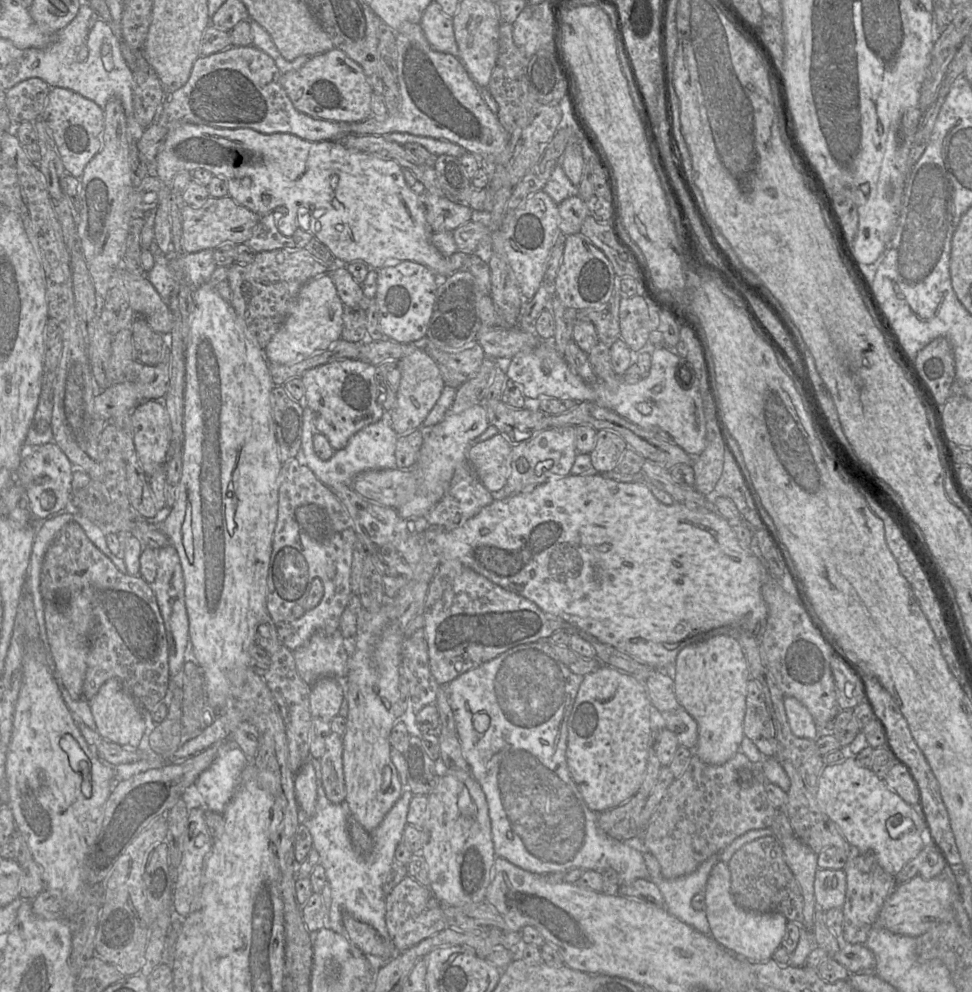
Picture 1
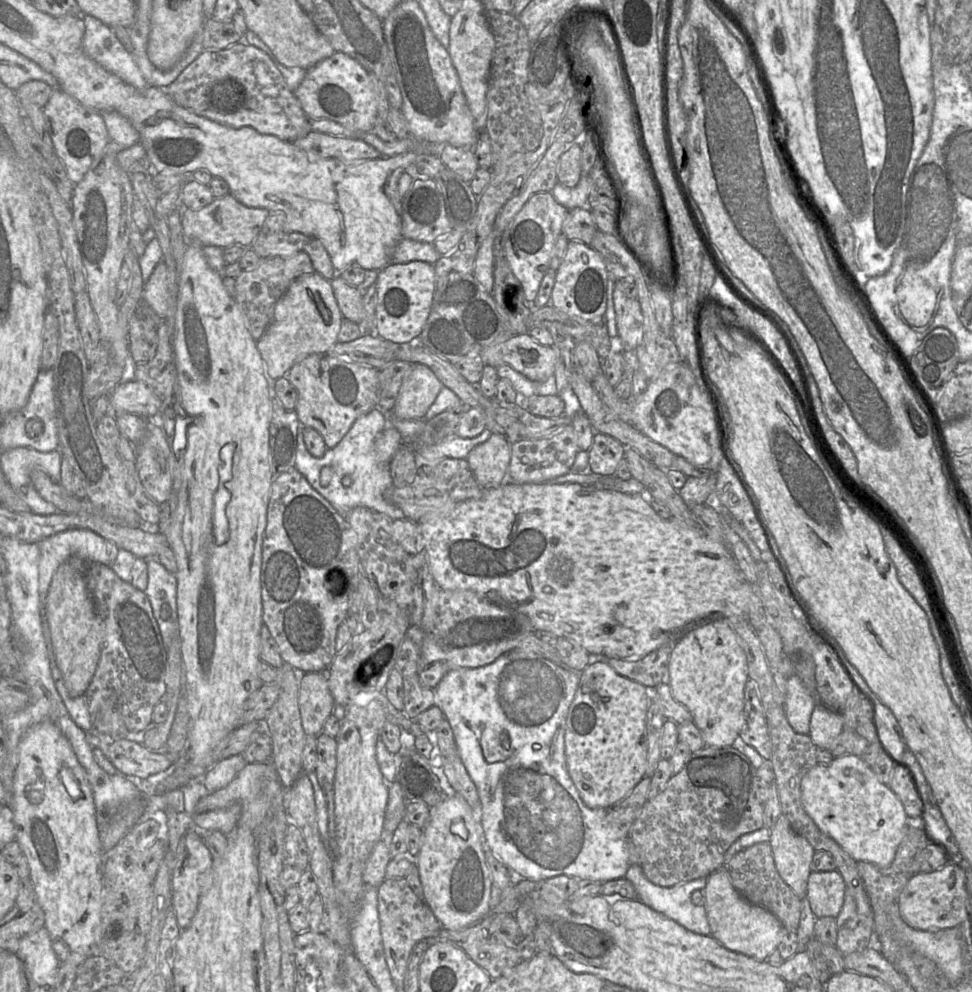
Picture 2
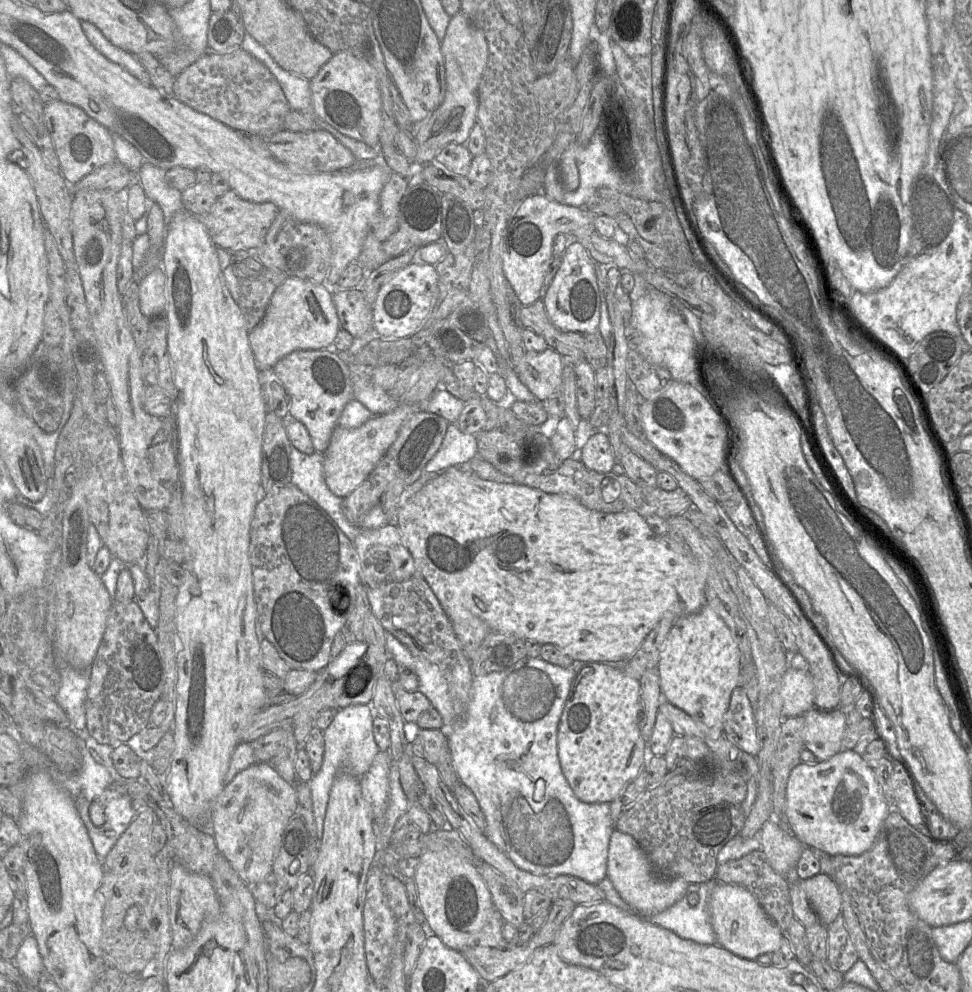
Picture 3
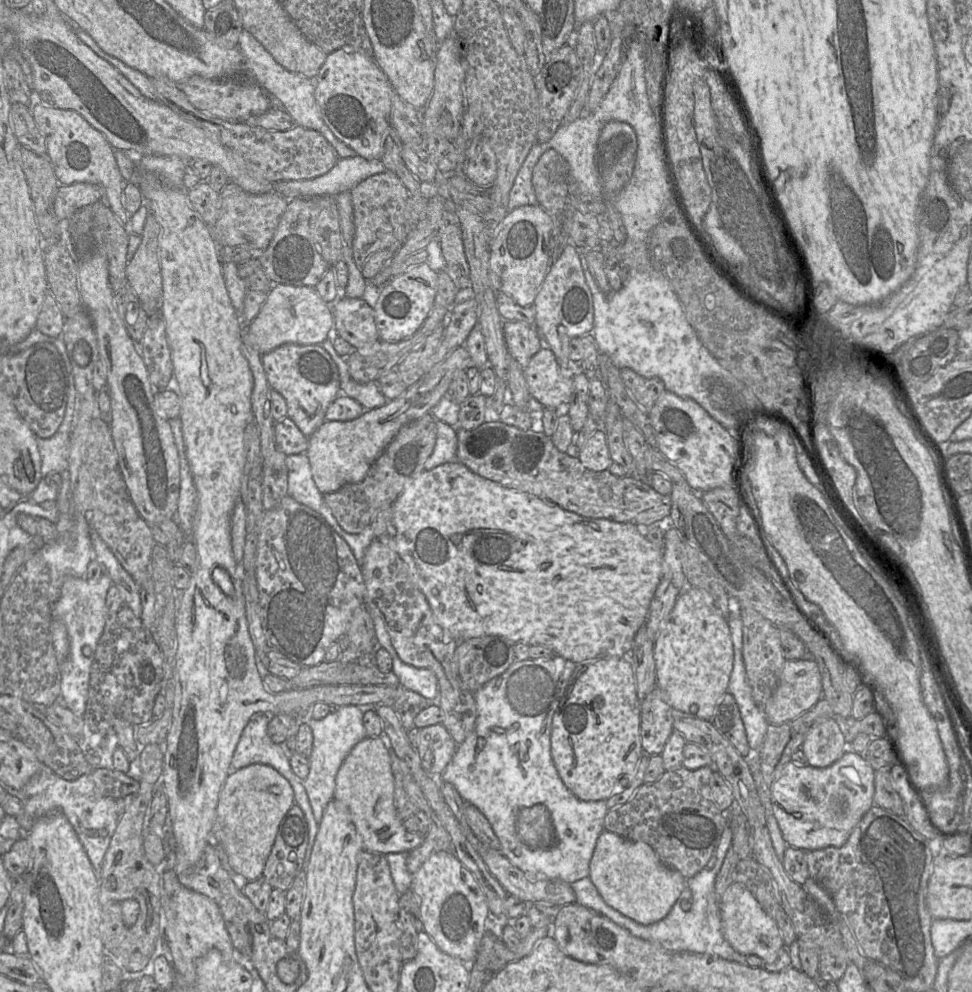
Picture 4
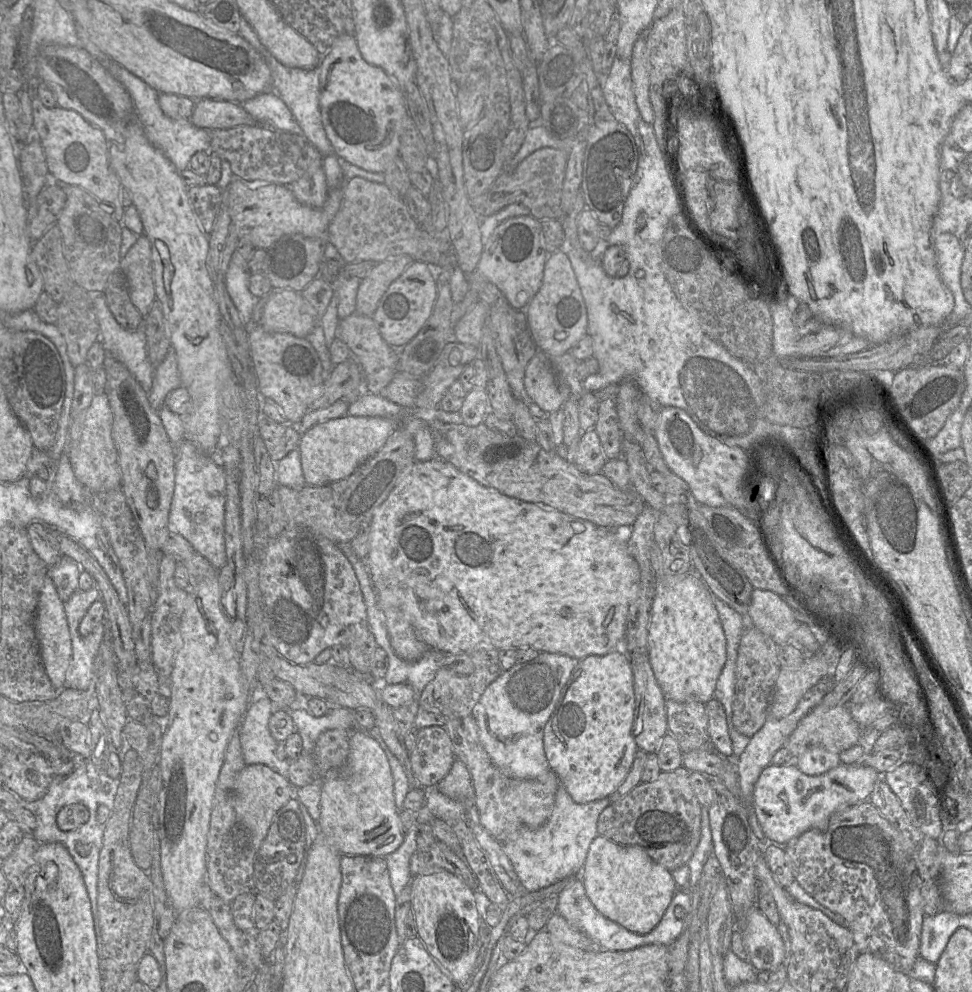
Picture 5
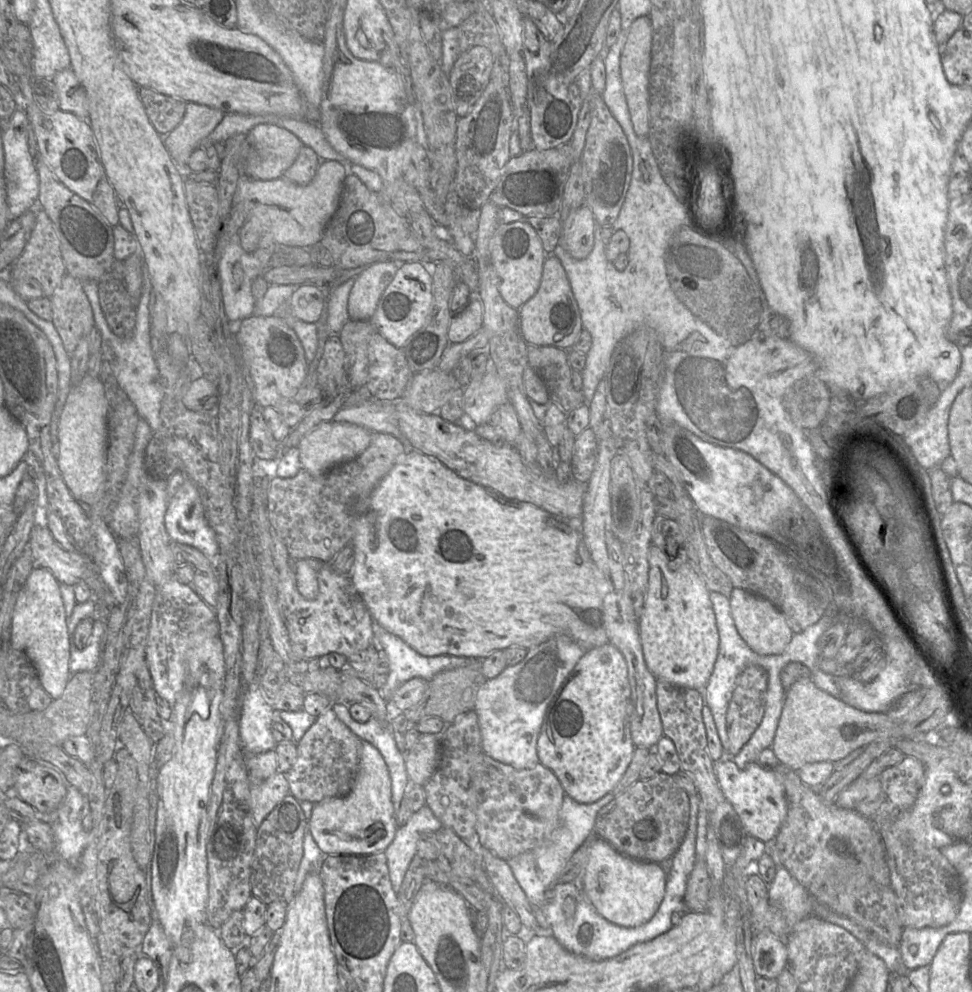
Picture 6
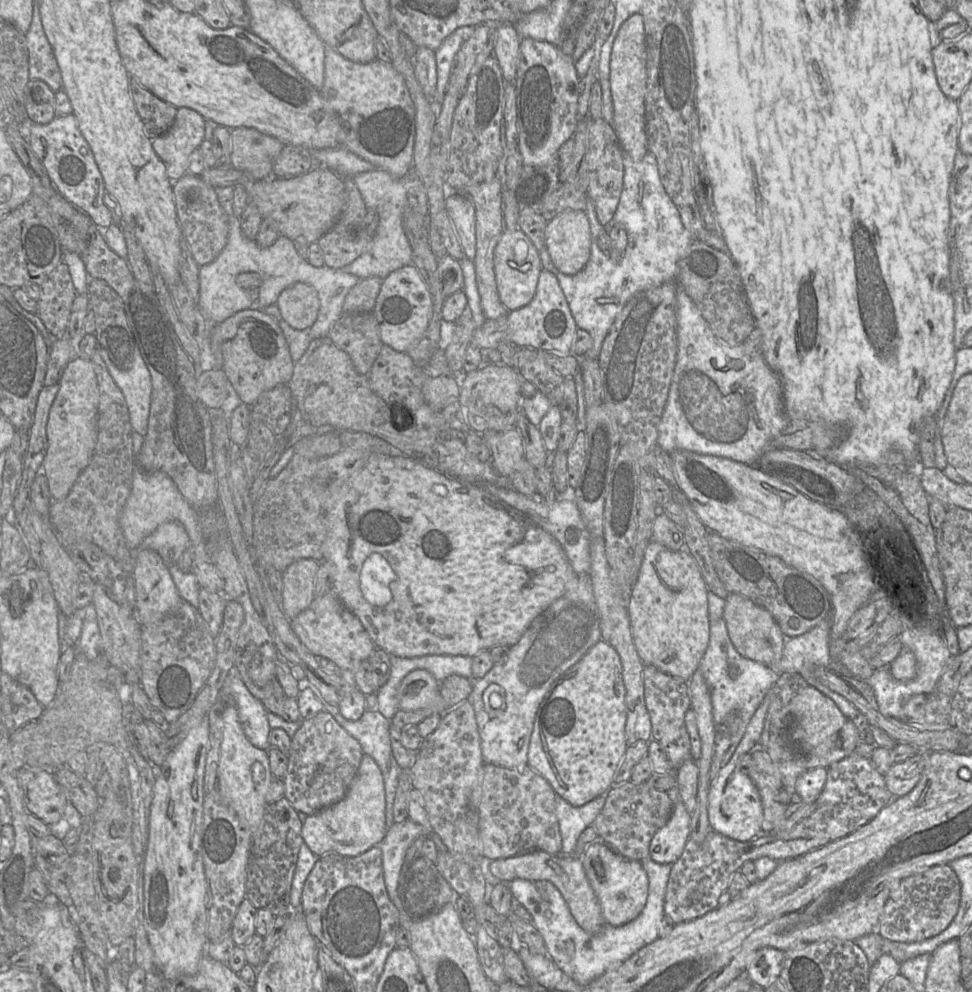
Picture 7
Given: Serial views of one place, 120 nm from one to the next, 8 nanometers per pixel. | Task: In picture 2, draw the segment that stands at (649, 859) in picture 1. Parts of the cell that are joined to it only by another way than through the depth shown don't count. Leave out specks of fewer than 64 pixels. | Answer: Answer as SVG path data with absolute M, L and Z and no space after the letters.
M631 864L624 878L629 880L635 887L637 899L652 908L654 911L665 915L671 920L674 920L691 932L705 936L711 935L704 904L697 906L691 901L693 891L700 891L706 887L707 877L690 880L672 887L661 887L653 884L647 879L641 865Z

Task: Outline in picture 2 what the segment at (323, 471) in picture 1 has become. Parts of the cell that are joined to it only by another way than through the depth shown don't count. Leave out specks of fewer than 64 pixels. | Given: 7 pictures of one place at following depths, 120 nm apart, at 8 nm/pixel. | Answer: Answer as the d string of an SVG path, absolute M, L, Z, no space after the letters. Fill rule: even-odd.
M374 408L358 417L334 448L327 448L322 457L314 457L307 450L303 439L306 426L299 421L295 468L343 516L356 507L366 507L393 519L404 519L403 511L389 501L389 492L393 488L389 463L379 462L376 456L375 440L387 426L383 412ZM324 467L332 469L331 481L327 485L321 484L321 470ZM344 476L352 479L348 487L342 484Z

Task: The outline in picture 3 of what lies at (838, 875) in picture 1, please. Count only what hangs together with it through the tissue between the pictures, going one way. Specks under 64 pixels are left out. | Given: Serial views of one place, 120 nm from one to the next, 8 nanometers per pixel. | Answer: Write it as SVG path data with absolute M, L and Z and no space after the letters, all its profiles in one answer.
M825 873L801 880L802 888L820 923L832 924L841 913L842 896L837 883Z

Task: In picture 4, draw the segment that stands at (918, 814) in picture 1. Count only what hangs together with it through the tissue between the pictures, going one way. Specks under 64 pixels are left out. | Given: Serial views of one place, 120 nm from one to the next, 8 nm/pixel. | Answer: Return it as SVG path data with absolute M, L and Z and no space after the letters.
M850 748L838 761L824 768L794 762L787 763L781 776L773 783L771 788L772 812L777 819L784 840L789 846L804 851L843 846L854 827L874 805L874 783L875 770L861 754Z

